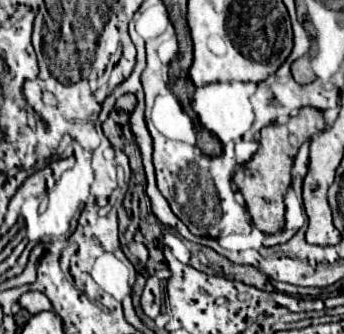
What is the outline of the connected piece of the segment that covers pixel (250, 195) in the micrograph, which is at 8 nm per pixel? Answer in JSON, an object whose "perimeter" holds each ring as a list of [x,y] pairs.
{"perimeter":[[[302,107],[298,111],[298,115],[290,117],[286,123],[282,123],[282,125],[274,123],[274,125],[264,127],[260,131],[260,141],[258,141],[260,149],[254,153],[254,157],[248,163],[236,167],[232,181],[244,195],[246,209],[250,211],[254,225],[262,233],[276,233],[276,231],[284,229],[284,209],[286,209],[284,207],[284,191],[290,187],[290,181],[292,181],[292,177],[290,177],[292,161],[294,161],[300,145],[324,127],[326,127],[326,123],[318,109]]]}

